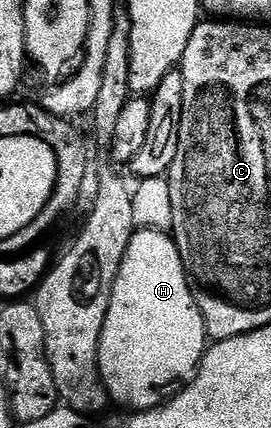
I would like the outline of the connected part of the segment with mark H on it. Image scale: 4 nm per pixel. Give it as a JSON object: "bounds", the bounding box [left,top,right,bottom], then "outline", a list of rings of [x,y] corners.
{"bounds":[98,229,206,411],"outline":[[[137,229],[126,247],[121,268],[110,293],[110,305],[98,349],[98,365],[101,367],[101,377],[110,400],[121,406],[118,408],[133,411],[149,411],[152,407],[160,407],[166,398],[165,390],[168,387],[188,385],[197,376],[197,366],[206,350],[205,322],[189,288],[181,254],[172,234]]]}

